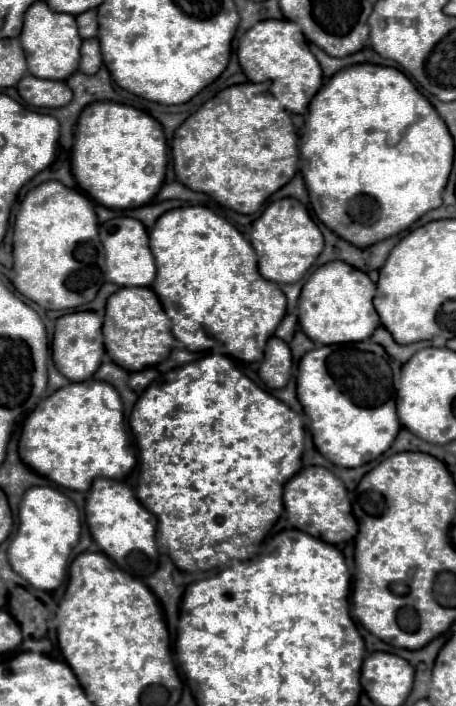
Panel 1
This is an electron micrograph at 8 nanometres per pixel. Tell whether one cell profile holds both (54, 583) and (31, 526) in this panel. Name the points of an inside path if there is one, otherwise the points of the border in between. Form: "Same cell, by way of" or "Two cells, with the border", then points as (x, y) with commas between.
Same cell, by way of (49, 580)

